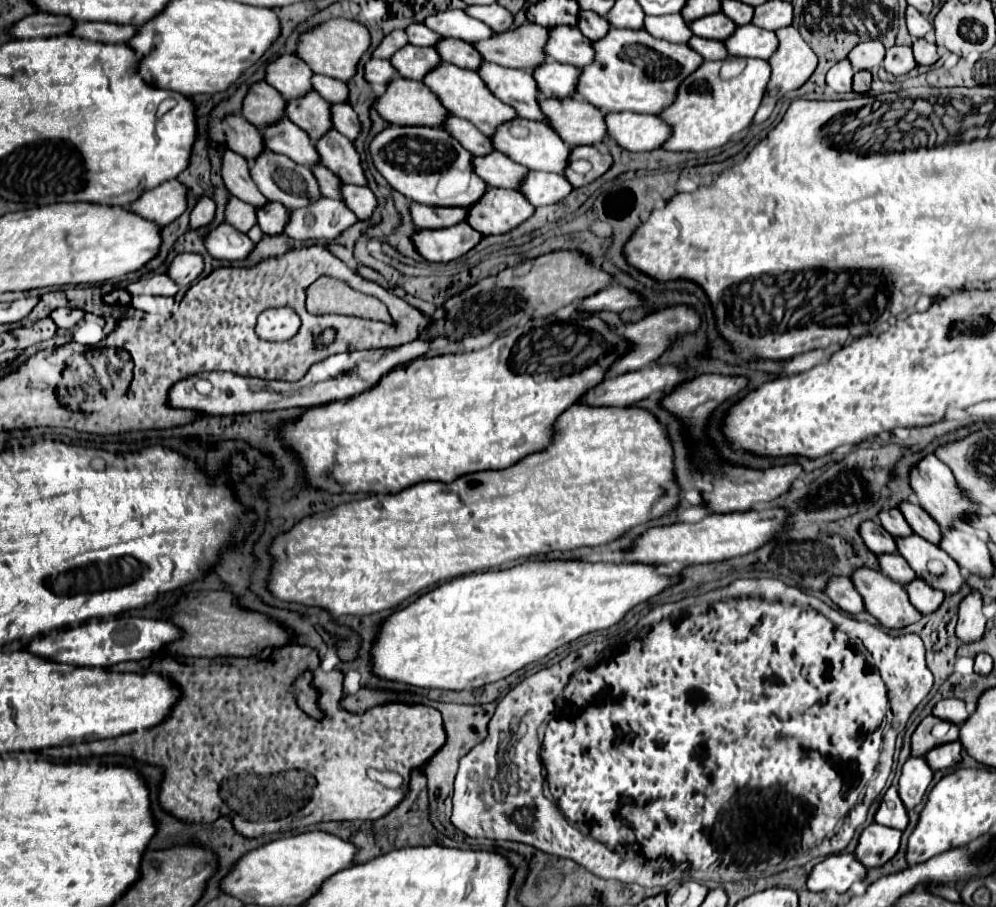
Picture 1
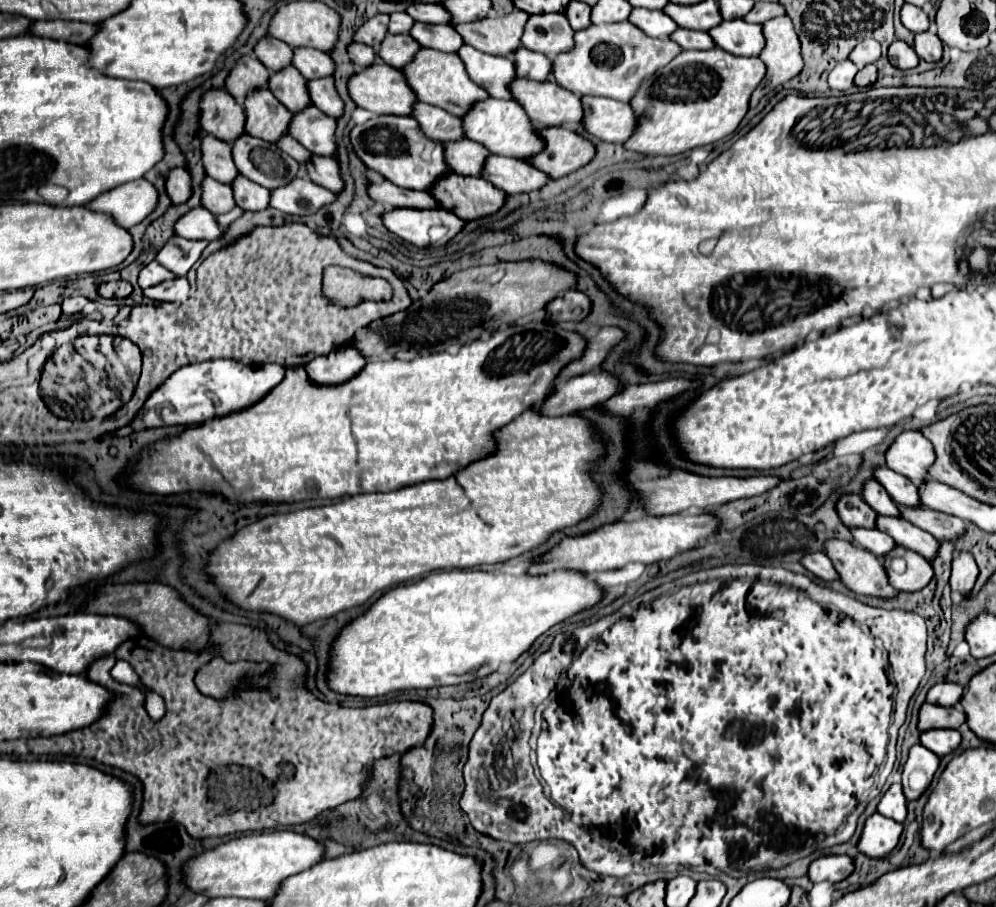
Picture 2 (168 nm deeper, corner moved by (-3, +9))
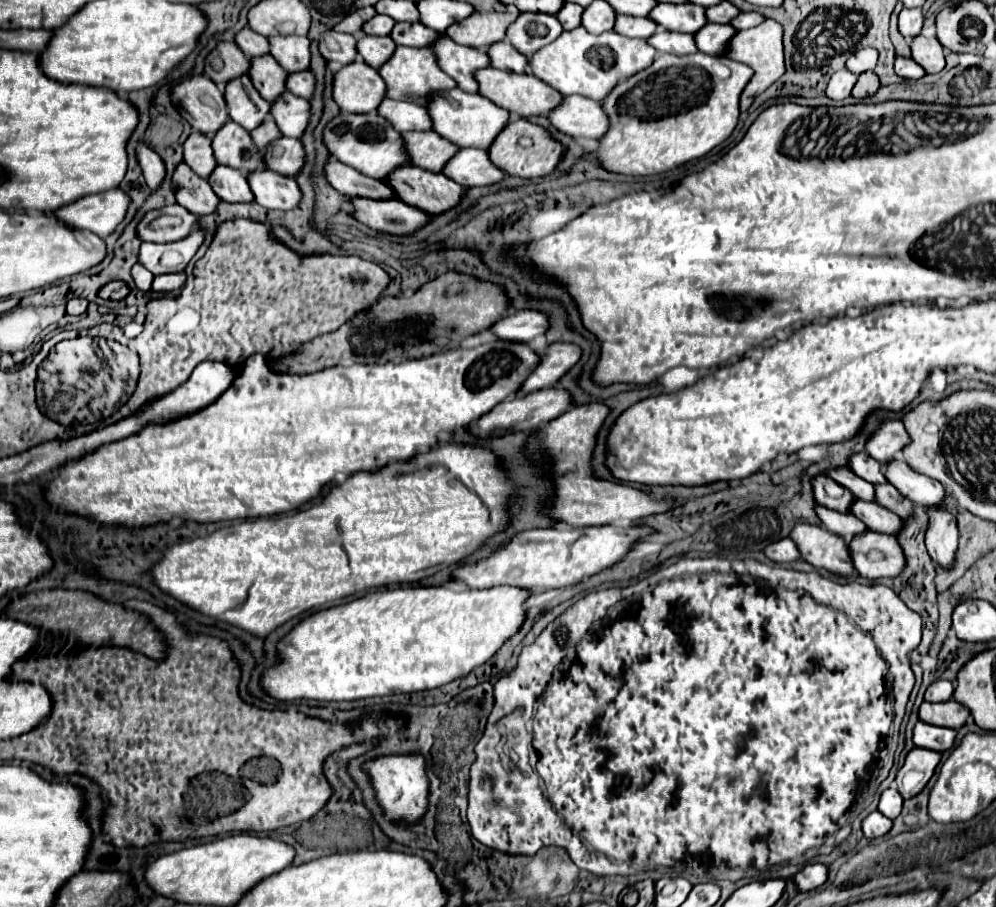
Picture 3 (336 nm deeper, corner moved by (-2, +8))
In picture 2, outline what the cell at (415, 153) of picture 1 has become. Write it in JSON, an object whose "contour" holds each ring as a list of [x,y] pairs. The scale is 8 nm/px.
{"contour":[[[376,116],[364,122],[362,126],[354,126],[350,132],[352,146],[356,154],[366,162],[368,168],[380,172],[386,180],[396,186],[408,190],[432,190],[432,184],[452,172],[446,164],[444,144],[432,140],[420,132],[416,120],[412,116]]]}

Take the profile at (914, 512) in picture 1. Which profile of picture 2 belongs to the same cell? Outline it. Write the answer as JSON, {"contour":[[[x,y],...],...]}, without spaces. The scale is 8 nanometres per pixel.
{"contour":[[[882,466],[882,468],[876,468],[876,480],[888,490],[888,494],[892,496],[892,500],[896,504],[902,504],[902,506],[922,506],[920,504],[920,490],[904,476],[892,472],[890,468]]]}

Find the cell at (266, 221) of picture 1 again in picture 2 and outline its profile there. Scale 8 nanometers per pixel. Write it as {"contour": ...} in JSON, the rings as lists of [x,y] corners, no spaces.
{"contour":[[[238,176],[232,184],[234,188],[234,198],[236,198],[236,204],[242,208],[242,210],[250,210],[250,212],[260,212],[264,208],[270,208],[268,200],[270,200],[270,190],[266,190],[264,186],[258,186],[256,182],[244,178],[244,176]]]}

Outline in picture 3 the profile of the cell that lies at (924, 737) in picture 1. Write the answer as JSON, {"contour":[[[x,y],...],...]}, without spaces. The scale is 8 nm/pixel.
{"contour":[[[955,699],[943,703],[921,703],[919,709],[919,719],[937,727],[959,729],[967,721],[967,717],[969,717],[969,709],[957,703]]]}

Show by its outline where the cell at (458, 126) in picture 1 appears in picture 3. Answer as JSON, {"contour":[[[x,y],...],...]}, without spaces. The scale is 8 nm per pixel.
{"contour":[[[383,99],[377,113],[381,117],[387,117],[391,127],[399,133],[403,133],[403,131],[429,131],[431,129],[431,119],[427,115],[427,109],[419,107],[415,103]]]}

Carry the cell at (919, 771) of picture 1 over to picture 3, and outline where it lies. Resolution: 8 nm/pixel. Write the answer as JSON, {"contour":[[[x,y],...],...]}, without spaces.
{"contour":[[[915,747],[913,751],[909,751],[903,767],[897,771],[897,777],[895,777],[897,789],[903,799],[911,799],[923,791],[927,781],[933,777],[935,767],[939,765],[939,759],[941,755],[931,749]]]}

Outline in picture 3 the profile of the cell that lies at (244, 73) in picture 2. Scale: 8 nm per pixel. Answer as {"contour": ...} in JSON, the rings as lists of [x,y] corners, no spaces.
{"contour":[[[219,41],[217,47],[205,57],[205,73],[221,91],[225,91],[227,81],[245,75],[247,71],[249,59],[231,41]]]}

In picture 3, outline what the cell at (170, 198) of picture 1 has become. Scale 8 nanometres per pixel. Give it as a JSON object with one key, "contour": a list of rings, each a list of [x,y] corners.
{"contour":[[[111,189],[85,195],[71,205],[63,205],[63,209],[55,209],[51,215],[75,229],[87,229],[99,237],[107,237],[125,219],[127,207],[129,197],[119,189]]]}

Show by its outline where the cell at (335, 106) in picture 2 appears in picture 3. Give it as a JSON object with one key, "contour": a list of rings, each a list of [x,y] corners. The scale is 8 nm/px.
{"contour":[[[311,71],[291,73],[291,75],[287,75],[285,85],[287,85],[287,89],[289,89],[293,95],[303,97],[303,99],[311,99],[313,87],[315,87],[315,77],[313,77]]]}

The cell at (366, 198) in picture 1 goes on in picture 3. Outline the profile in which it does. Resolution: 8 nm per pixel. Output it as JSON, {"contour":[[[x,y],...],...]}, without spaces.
{"contour":[[[279,137],[265,149],[267,169],[293,177],[303,167],[303,145],[291,137]]]}

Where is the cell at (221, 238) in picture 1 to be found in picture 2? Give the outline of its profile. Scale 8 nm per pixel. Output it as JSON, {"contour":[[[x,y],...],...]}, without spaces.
{"contour":[[[194,208],[188,214],[184,214],[178,222],[176,222],[176,234],[188,240],[220,240],[224,236],[224,228],[220,224],[216,224],[216,218],[212,212],[208,212],[206,208]]]}

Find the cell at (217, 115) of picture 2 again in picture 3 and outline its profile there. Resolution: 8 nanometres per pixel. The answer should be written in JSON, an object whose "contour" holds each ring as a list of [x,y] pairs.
{"contour":[[[193,75],[175,85],[171,103],[179,105],[181,117],[205,135],[213,135],[229,119],[223,93],[205,75]]]}

